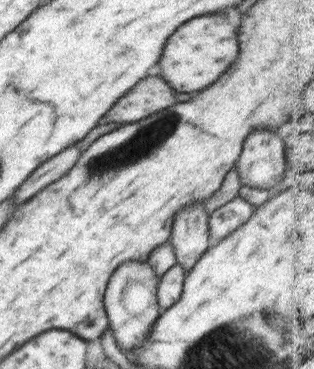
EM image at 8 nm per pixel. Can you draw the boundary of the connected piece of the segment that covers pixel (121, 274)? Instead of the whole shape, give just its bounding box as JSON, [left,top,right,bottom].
[103,261,163,353]

